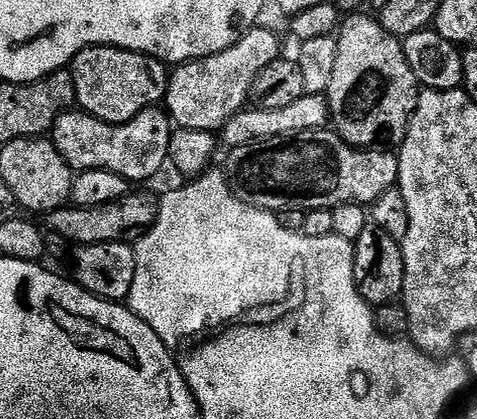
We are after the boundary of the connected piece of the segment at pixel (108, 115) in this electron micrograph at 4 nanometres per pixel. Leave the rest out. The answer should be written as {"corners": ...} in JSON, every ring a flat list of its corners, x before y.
{"corners":[[97,44,84,48,70,65,74,78,74,94,79,111,111,124,124,124,143,108,159,105,168,92,169,69,164,61,144,52,131,52,125,48,111,48]]}

